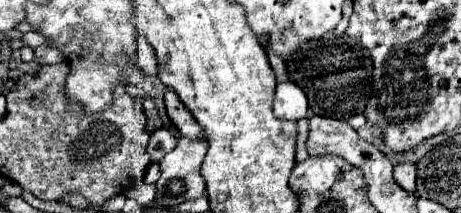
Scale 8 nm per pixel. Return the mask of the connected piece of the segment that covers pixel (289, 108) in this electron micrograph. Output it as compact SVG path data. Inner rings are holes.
M282 82L276 86L274 116L280 120L300 120L308 114L306 94L294 82Z

